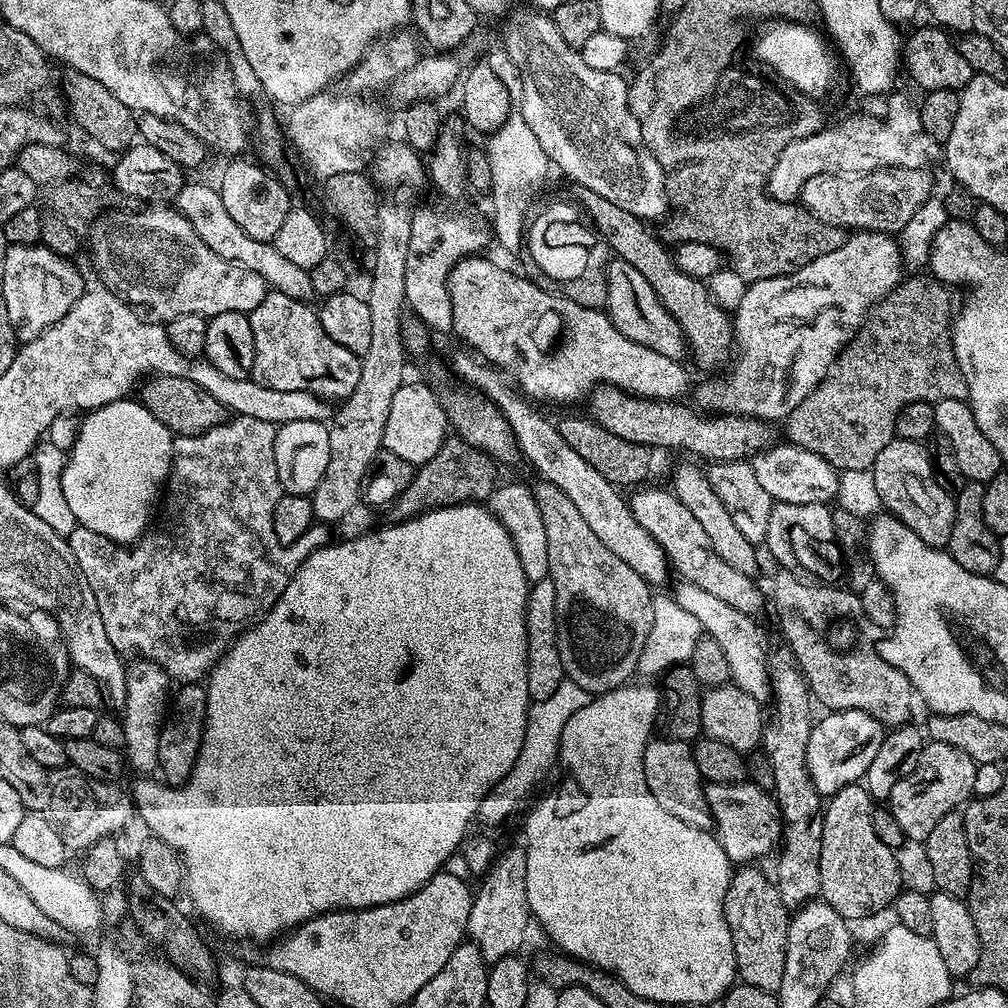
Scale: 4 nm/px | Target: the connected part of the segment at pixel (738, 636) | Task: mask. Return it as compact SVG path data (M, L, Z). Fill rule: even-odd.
M687 582L677 583L674 599L682 610L687 610L698 618L701 629L707 639L716 640L722 646L722 654L726 654L726 663L730 666L730 680L737 688L746 690L750 698L761 702L767 701L772 694L772 686L768 682L768 657L766 647L760 641L760 628L753 617L742 614L742 610L734 610L730 602L722 602L715 594L702 590L702 586L694 586Z

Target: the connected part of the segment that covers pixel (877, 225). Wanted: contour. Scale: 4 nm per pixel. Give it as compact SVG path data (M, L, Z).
M879 168L873 172L823 172L818 174L814 178L810 178L802 186L798 200L807 212L814 214L814 218L818 218L822 222L826 222L830 226L835 228L842 228L845 230L859 230L861 232L886 232L889 234L899 233L901 228L906 226L906 222L910 222L910 218L914 218L914 210L918 210L928 197L933 195L934 188L932 188L932 176L931 171L923 168Z

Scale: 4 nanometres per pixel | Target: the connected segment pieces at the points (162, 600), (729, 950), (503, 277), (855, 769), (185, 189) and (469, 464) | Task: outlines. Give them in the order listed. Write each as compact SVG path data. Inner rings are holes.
M233 415L208 432L203 432L197 436L176 436L172 442L172 468L166 477L166 491L162 496L162 507L159 509L158 519L139 540L131 546L115 544L110 538L106 538L102 534L94 534L94 530L86 530L79 526L73 527L72 533L67 533L66 539L70 549L78 560L82 574L86 576L86 582L93 590L94 598L97 599L98 610L102 622L105 623L107 637L110 638L110 642L119 653L127 654L131 648L136 652L141 652L141 657L152 660L173 681L180 680L181 685L203 681L216 667L217 660L227 652L237 635L245 631L257 618L263 617L264 613L274 606L274 602L284 593L286 586L292 581L292 575L299 570L302 562L306 558L310 558L312 552L317 552L318 549L329 544L330 536L327 532L329 529L320 522L313 523L312 527L306 530L306 534L302 534L302 538L298 538L298 542L290 542L289 544L278 542L278 534L274 534L274 522L271 515L267 511L251 512L248 509L248 504L258 503L260 496L275 498L281 495L282 487L275 468L276 432L277 425L262 422L262 418ZM216 484L236 484L236 488L240 488L240 492L216 492Z
M629 682L623 684L621 688L615 688L609 692L601 692L595 698L589 699L586 706L582 706L582 710L578 710L578 714L574 714L574 718L570 718L570 722L566 722L566 730L562 730L562 738L560 739L560 755L558 757L559 767L564 767L564 781L557 786L556 792L552 792L545 798L541 804L536 804L532 808L532 813L528 816L528 837L522 841L522 847L526 854L526 898L528 899L528 911L544 927L544 932L549 941L553 945L557 944L559 951L563 955L571 956L572 959L580 961L581 964L587 964L599 971L609 973L622 981L622 983L630 989L634 994L638 994L647 1000L654 1002L662 1002L666 1006L672 1004L712 1004L714 1005L724 996L726 991L737 983L736 975L736 959L734 958L734 942L732 935L728 929L728 923L724 917L724 895L728 889L728 883L732 881L732 873L734 865L728 859L726 850L722 850L720 841L716 839L711 831L702 828L692 828L686 822L682 822L678 818L674 818L674 814L670 814L658 802L658 798L654 798L654 794L650 794L650 786L646 786L646 774L644 773L644 747L648 745L650 737L653 735L652 723L659 717L662 712L662 692L659 687L651 688L651 683L640 682L644 684L636 684L637 682Z
M483 255L465 256L452 267L452 272L448 275L448 289L450 290L450 302L452 303L452 326L455 335L460 335L467 347L473 353L479 354L487 363L503 370L514 381L515 387L519 389L525 397L533 401L540 400L580 400L583 401L597 386L604 385L609 388L621 388L631 396L642 396L646 400L670 400L673 402L681 399L680 395L688 388L688 376L684 373L684 364L679 360L671 360L622 334L612 325L612 319L608 317L607 311L599 308L587 308L578 306L578 302L569 300L563 294L555 296L552 292L547 292L544 288L539 288L536 284L531 284L524 276L515 276L512 272L507 272L500 264L495 264L492 260L483 260Z
M862 710L829 711L812 725L810 740L806 742L806 766L816 791L821 797L833 796L842 786L863 781L866 770L882 746L885 725L878 724L876 719Z
M186 182L179 192L175 193L174 200L176 211L181 212L186 222L190 222L190 226L194 226L194 234L198 234L198 238L202 238L202 242L206 242L206 246L210 246L214 254L218 254L233 266L254 270L254 274L258 274L267 282L269 289L295 300L308 302L313 299L309 269L290 262L283 254L278 254L275 243L250 238L250 234L246 234L246 230L242 230L242 226L238 226L238 222L230 218L230 214L226 214L226 206L222 206L219 191L213 185L211 188L208 184Z
M452 438L444 447L434 454L434 458L415 469L410 486L402 490L400 497L392 501L387 509L387 519L392 522L413 520L424 512L431 512L433 508L449 508L455 504L469 502L484 502L492 495L488 488L488 480L498 480L498 468L488 468L492 457L476 449L459 438Z

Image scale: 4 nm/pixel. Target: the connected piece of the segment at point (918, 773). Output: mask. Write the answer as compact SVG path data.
M925 743L914 770L896 783L886 801L894 818L898 818L898 826L902 826L905 837L909 841L923 842L930 830L934 830L938 818L957 811L973 795L976 772L978 766L966 754L962 754L962 750L949 744Z

